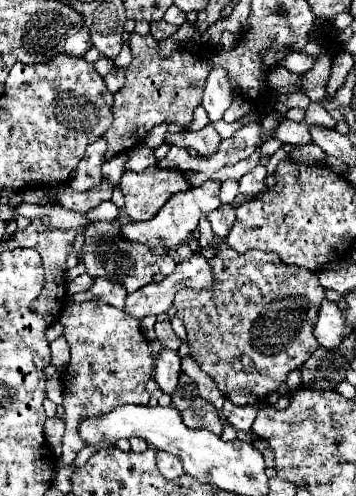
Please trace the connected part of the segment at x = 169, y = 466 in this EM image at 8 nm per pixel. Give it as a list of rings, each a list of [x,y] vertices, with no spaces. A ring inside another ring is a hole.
[[[158,451],[156,461],[158,461],[160,473],[168,479],[176,479],[176,477],[184,475],[184,467],[182,467],[180,459],[176,459],[176,455],[168,455],[166,451]]]

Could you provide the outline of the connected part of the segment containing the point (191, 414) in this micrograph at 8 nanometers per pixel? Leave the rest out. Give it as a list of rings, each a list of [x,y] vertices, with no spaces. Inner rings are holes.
[[[196,397],[192,405],[182,413],[182,421],[188,427],[204,427],[216,435],[222,433],[222,421],[218,417],[218,409],[212,403],[204,401],[202,397]]]

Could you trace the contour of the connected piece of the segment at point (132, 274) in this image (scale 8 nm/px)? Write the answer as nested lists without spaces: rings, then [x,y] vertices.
[[[114,219],[114,221],[96,221],[84,229],[86,247],[94,247],[94,251],[86,249],[80,255],[80,261],[86,265],[86,273],[90,277],[110,279],[112,283],[124,285],[126,291],[132,293],[132,291],[138,291],[140,287],[152,283],[154,275],[160,273],[160,265],[164,265],[164,261],[166,261],[166,275],[170,275],[174,271],[176,261],[172,259],[170,251],[166,251],[164,255],[156,255],[150,247],[144,247],[140,243],[128,243],[126,239],[120,239],[120,235],[118,235],[120,227],[124,227],[124,223],[120,219]]]

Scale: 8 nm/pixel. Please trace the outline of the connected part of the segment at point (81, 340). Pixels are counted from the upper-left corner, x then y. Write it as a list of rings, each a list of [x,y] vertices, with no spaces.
[[[92,301],[72,303],[62,311],[58,321],[64,325],[64,337],[72,353],[68,367],[62,371],[66,433],[60,459],[64,465],[72,465],[76,453],[84,447],[84,441],[76,433],[80,419],[108,413],[118,405],[146,405],[150,395],[144,385],[154,375],[154,361],[150,357],[148,341],[140,331],[140,323],[128,317],[122,309]]]

